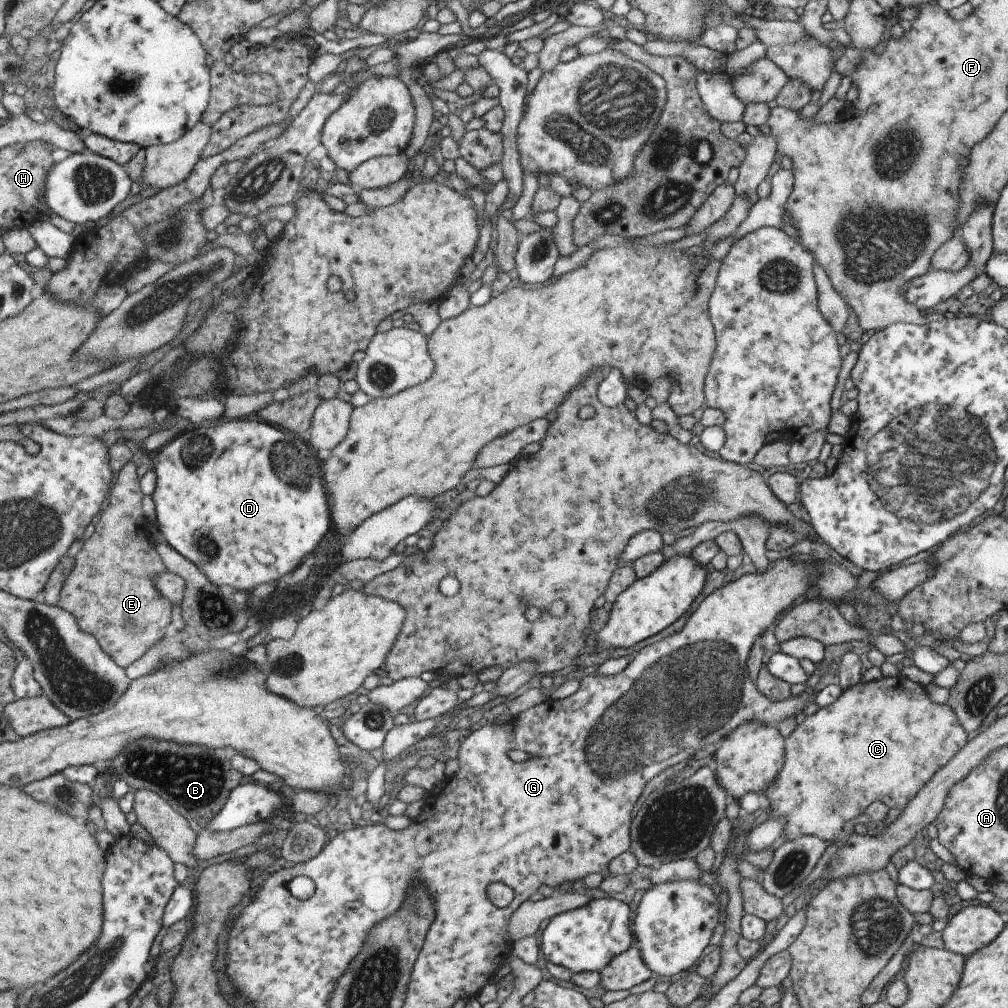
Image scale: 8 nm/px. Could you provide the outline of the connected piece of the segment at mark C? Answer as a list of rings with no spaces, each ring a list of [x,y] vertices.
[[[900,675],[894,677],[881,676],[879,680],[856,683],[854,686],[842,690],[837,699],[828,706],[825,706],[825,708],[819,708],[813,714],[805,716],[801,724],[796,726],[789,736],[785,737],[782,768],[775,774],[773,783],[769,784],[762,793],[768,801],[767,808],[769,808],[769,814],[767,814],[765,820],[779,820],[779,818],[783,818],[784,830],[780,836],[783,837],[785,841],[799,838],[799,836],[813,836],[819,838],[819,840],[823,840],[823,842],[831,842],[831,844],[838,846],[846,837],[842,829],[845,822],[849,820],[853,821],[853,818],[855,818],[857,814],[861,814],[869,804],[876,801],[885,804],[889,809],[903,809],[915,798],[918,791],[931,779],[931,776],[933,776],[943,764],[947,764],[947,762],[965,746],[966,740],[967,736],[965,732],[963,732],[963,728],[959,726],[959,722],[955,720],[955,714],[953,714],[951,708],[946,704],[934,704],[931,702],[925,688],[921,685],[913,683]]]

